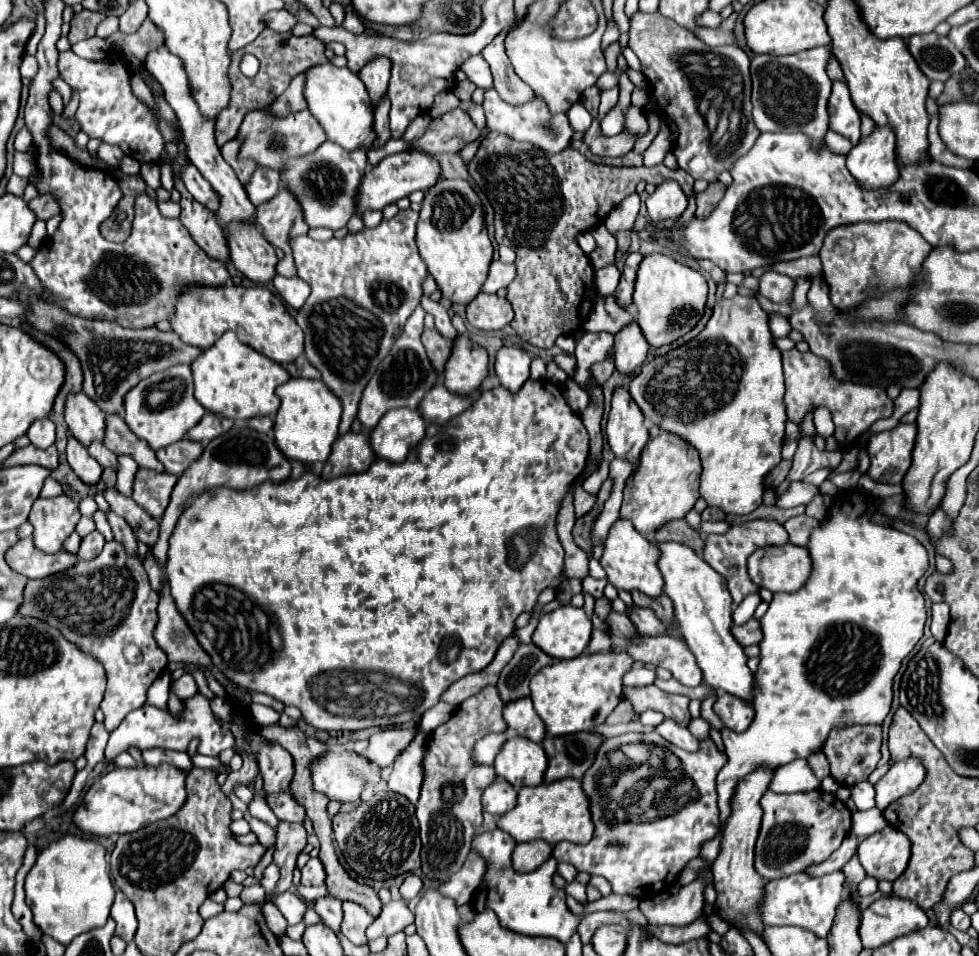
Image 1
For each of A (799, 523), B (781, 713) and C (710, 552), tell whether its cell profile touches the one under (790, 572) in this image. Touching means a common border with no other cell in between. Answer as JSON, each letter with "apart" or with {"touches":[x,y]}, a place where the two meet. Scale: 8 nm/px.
{"A":{"touches":[797,545]},"B":{"touches":[807,576]},"C":{"touches":[749,556]}}

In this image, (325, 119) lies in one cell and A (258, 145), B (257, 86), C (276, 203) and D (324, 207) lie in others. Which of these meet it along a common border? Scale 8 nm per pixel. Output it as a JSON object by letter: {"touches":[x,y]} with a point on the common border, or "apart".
{"A":{"touches":[318,121]},"B":{"touches":[317,65]},"C":"apart","D":{"touches":[343,148]}}

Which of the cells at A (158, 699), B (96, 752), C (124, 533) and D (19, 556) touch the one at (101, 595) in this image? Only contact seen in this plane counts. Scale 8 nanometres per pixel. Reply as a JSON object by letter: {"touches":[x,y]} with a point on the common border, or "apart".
{"A":{"touches":[152,683]},"B":{"touches":[105,728]},"C":{"touches":[125,550]},"D":{"touches":[55,573]}}

